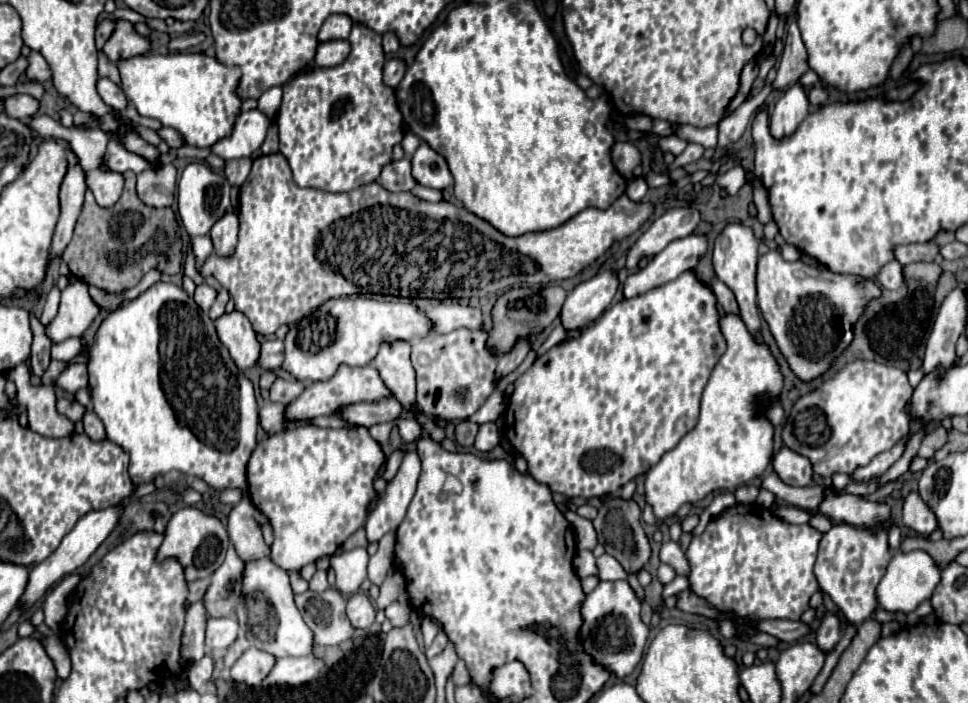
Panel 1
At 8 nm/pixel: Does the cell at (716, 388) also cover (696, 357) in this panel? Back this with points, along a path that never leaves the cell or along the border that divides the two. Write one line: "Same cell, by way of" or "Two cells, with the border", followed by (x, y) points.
Two cells, with the border (686, 434), (691, 432), (698, 423), (704, 388), (712, 375), (712, 370), (727, 350), (727, 340), (721, 329), (722, 317)

